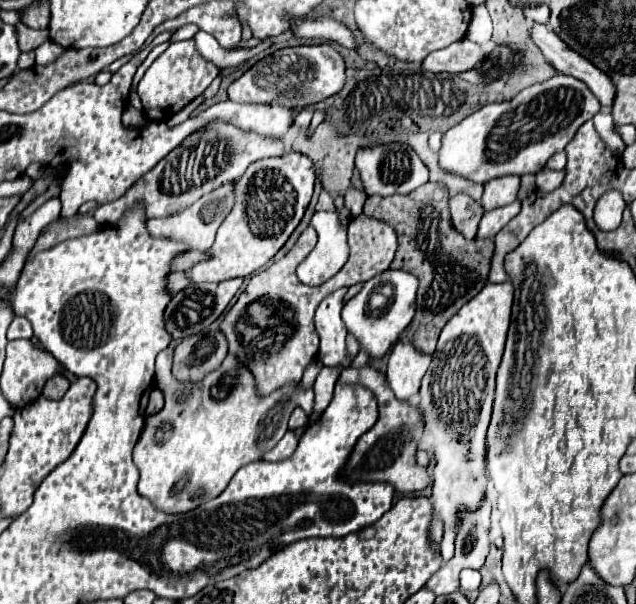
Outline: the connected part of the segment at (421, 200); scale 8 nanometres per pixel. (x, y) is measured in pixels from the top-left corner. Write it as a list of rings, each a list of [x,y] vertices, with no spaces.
[[[425,183],[409,195],[369,197],[363,213],[383,219],[395,227],[399,235],[399,249],[391,267],[403,267],[405,271],[411,271],[421,283],[417,315],[409,327],[413,331],[405,331],[401,341],[413,343],[423,353],[433,353],[439,333],[451,315],[455,315],[455,311],[459,311],[467,299],[473,299],[487,283],[495,245],[491,239],[467,241],[459,231],[455,231],[449,215],[449,191],[443,183]]]

